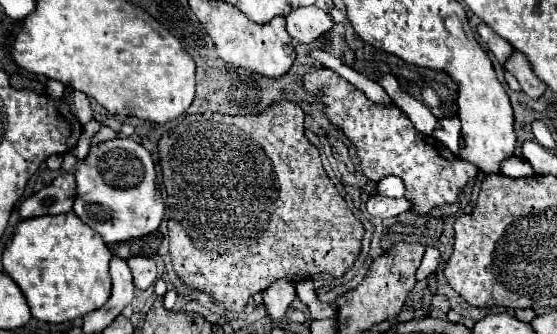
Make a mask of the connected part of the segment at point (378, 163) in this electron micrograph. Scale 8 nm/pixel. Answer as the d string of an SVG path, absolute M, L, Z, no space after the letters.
M313 66L303 76L303 90L321 104L321 114L329 118L329 122L355 146L361 172L367 180L381 180L387 175L407 180L405 198L411 202L409 212L413 216L429 216L435 206L457 202L459 192L479 172L475 164L453 156L453 152L443 144L437 144L433 136L419 134L409 116L397 104L391 102L389 106L383 106L369 100L361 90L325 66Z

